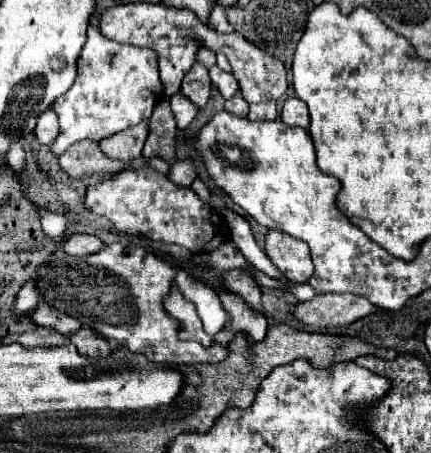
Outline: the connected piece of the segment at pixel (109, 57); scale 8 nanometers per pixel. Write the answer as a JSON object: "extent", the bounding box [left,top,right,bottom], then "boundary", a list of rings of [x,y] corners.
{"extent":[50,27,164,157],"boundary":[[[90,27],[88,41],[78,57],[78,77],[68,93],[58,97],[52,105],[60,121],[60,133],[50,149],[58,157],[76,141],[100,141],[110,133],[124,131],[140,121],[148,123],[162,97],[164,87],[158,75],[156,51],[116,43],[104,37],[98,29]]]}

